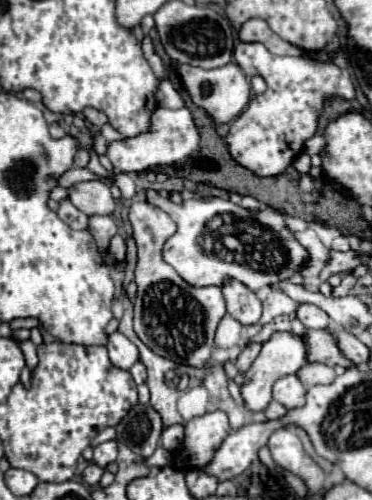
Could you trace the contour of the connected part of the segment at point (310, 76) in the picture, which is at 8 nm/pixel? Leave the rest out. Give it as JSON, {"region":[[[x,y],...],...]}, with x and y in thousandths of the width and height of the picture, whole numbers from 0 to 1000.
{"region":[[[642,84],[626,100],[632,124],[680,156],[702,152],[718,168],[707,188],[675,196],[669,212],[621,248],[605,288],[621,316],[691,352],[745,352],[820,300],[820,284],[852,268],[863,216],[890,196],[949,200],[954,172],[938,140],[895,124],[901,104],[879,120],[831,112],[739,112],[696,84]]]}

